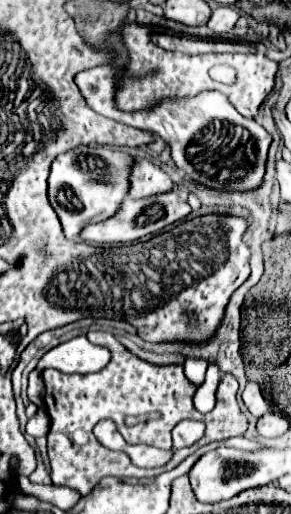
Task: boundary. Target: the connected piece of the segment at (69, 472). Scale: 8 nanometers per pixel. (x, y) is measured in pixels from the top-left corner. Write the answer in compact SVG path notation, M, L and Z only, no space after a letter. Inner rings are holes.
M88 331L88 339L96 345L104 345L110 349L112 359L106 365L106 369L94 375L66 375L66 373L50 368L45 369L42 375L45 385L44 399L46 399L44 405L50 417L48 455L50 455L50 465L52 465L51 480L55 485L68 486L77 490L82 496L86 496L106 475L114 475L119 479L154 478L176 467L182 459L194 453L198 447L212 443L212 441L236 437L246 431L248 421L238 407L238 381L234 375L222 375L218 383L218 391L216 391L214 413L202 415L192 407L192 393L196 393L196 385L188 383L188 377L184 375L182 365L148 363L136 357L134 353L130 353L112 333L106 333L106 331ZM100 419L112 419L118 425L118 431L122 433L126 443L132 443L132 445L144 443L144 445L152 445L152 447L166 449L166 451L172 449L170 431L182 419L204 421L206 433L194 445L174 451L172 459L166 465L145 469L132 465L126 453L110 451L98 443L92 429Z

